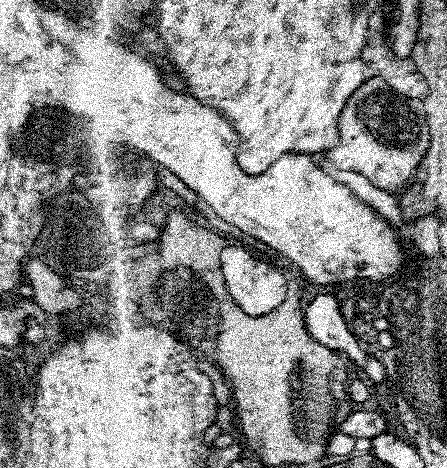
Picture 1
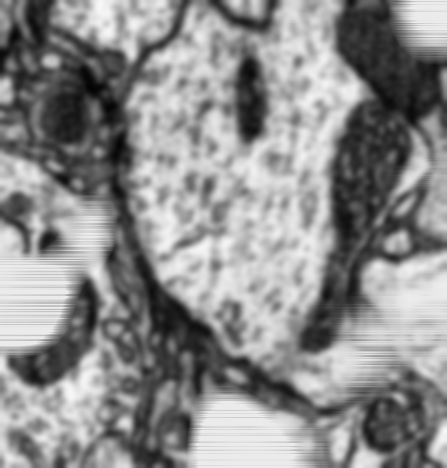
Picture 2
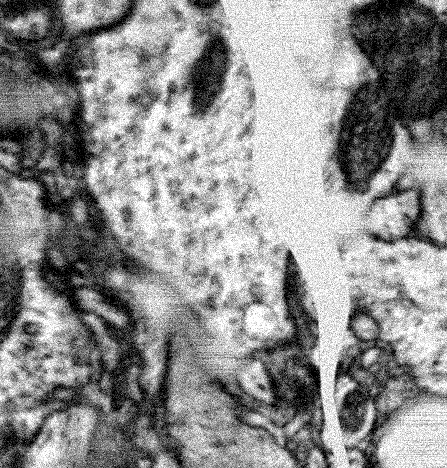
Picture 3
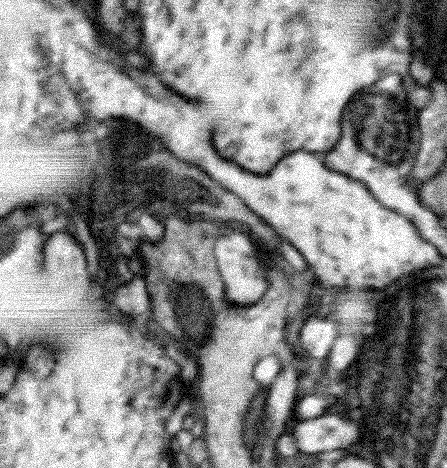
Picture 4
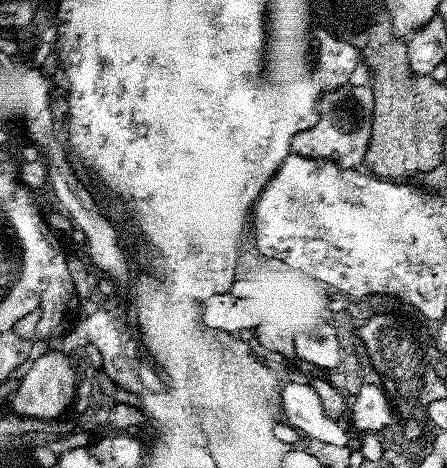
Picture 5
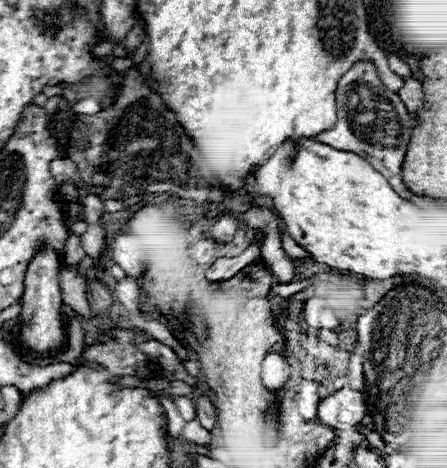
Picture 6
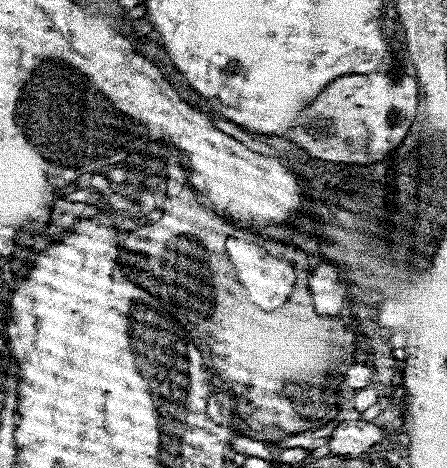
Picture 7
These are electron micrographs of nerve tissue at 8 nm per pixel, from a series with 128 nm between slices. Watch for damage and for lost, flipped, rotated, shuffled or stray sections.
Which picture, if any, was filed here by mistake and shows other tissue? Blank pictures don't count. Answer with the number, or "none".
none

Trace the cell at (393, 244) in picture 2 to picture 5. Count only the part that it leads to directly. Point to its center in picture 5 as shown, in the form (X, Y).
(348, 146)

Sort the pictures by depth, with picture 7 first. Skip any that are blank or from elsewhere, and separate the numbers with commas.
7, 1, 4, 6, 5, 3, 2

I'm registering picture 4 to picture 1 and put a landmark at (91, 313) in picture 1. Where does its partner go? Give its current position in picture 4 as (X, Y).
(87, 261)

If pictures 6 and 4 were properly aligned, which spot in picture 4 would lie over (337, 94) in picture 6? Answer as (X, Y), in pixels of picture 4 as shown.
(351, 114)

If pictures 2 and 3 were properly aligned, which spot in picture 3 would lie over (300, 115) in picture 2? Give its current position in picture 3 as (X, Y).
(246, 122)

